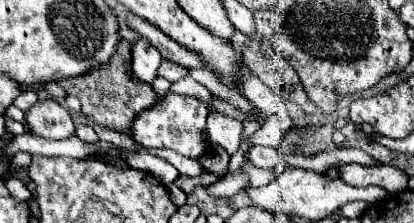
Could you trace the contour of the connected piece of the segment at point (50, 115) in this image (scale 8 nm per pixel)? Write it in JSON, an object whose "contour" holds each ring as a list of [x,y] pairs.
{"contour":[[[53,98],[39,100],[25,116],[33,134],[47,140],[63,140],[63,138],[73,136],[75,132],[75,124],[67,108],[63,108]]]}

